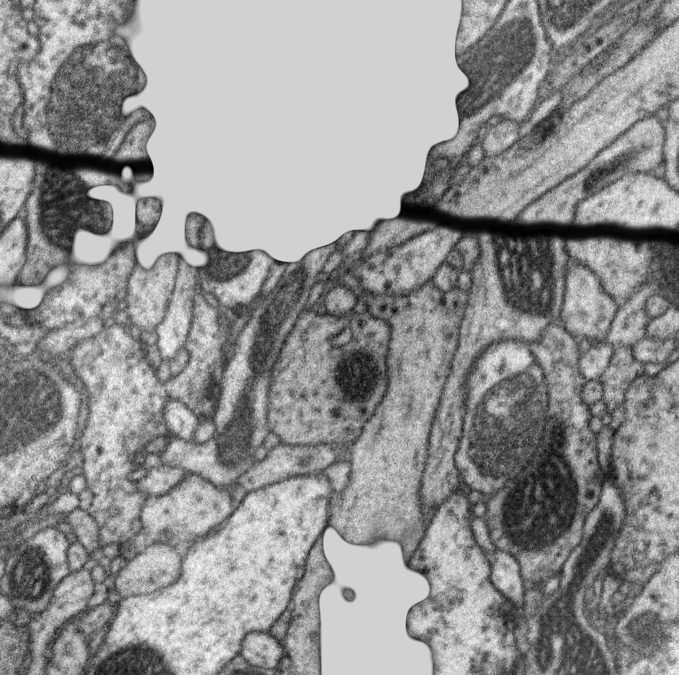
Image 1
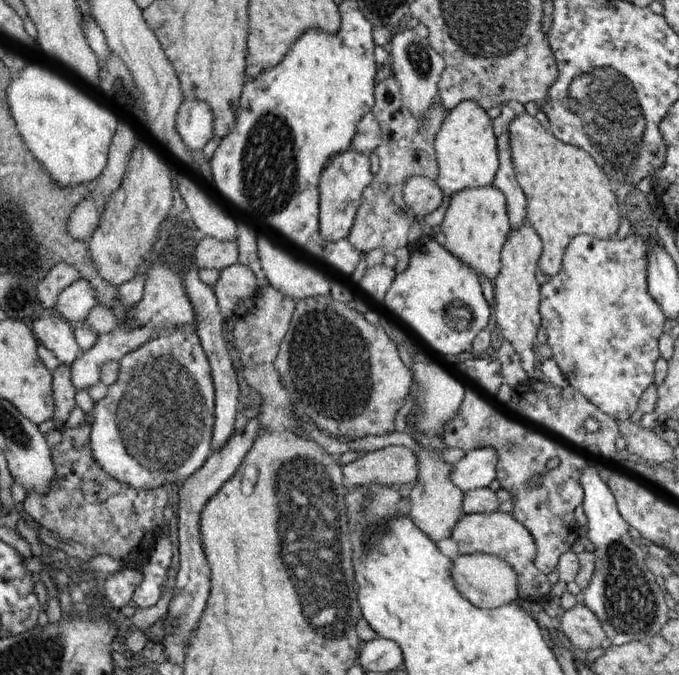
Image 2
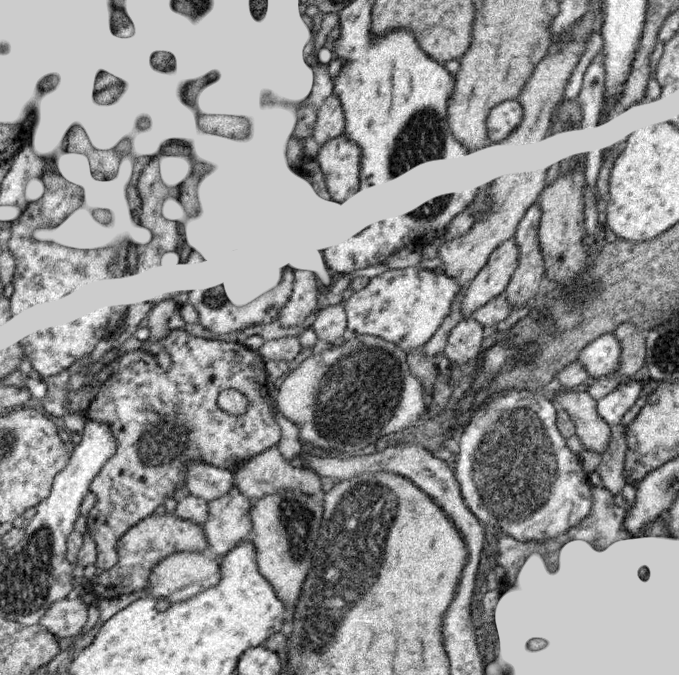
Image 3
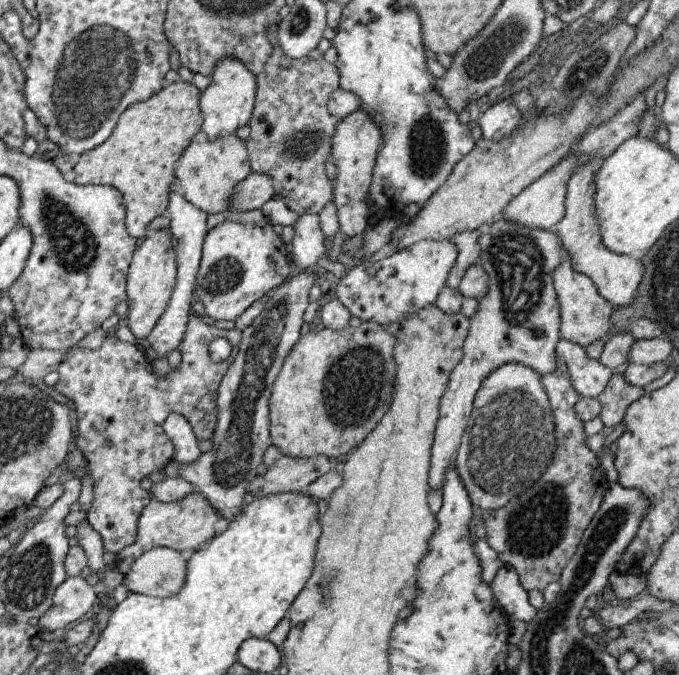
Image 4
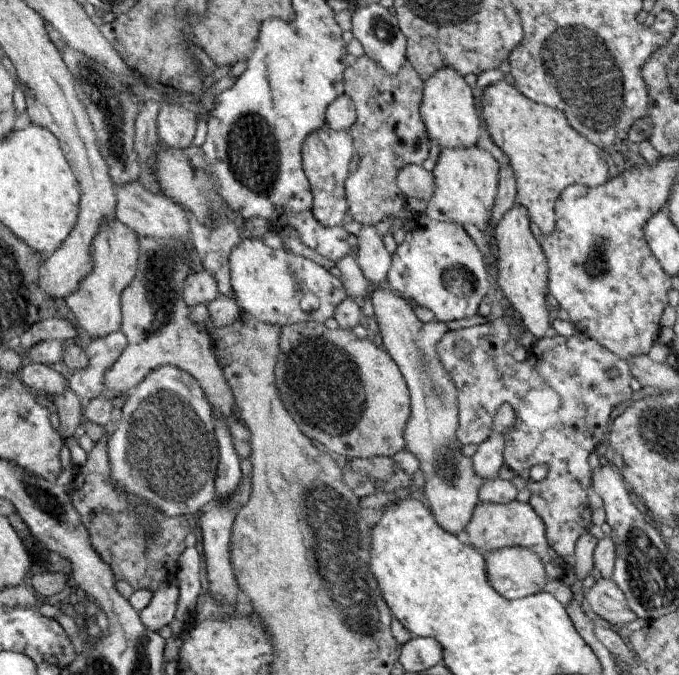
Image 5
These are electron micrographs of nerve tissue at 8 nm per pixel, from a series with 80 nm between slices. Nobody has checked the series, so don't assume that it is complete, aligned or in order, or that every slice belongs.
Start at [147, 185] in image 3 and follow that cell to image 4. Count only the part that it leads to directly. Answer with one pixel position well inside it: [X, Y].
[151, 277]

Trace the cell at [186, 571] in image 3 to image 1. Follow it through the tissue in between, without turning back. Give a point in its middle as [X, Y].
[156, 568]

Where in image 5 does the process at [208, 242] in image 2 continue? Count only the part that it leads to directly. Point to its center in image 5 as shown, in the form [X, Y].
[200, 289]

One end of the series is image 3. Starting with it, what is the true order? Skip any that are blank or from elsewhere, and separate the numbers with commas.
3, 2, 5, 4, 1

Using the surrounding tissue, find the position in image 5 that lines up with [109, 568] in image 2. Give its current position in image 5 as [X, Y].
[139, 604]

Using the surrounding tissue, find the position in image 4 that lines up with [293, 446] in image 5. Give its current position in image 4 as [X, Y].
[385, 446]

